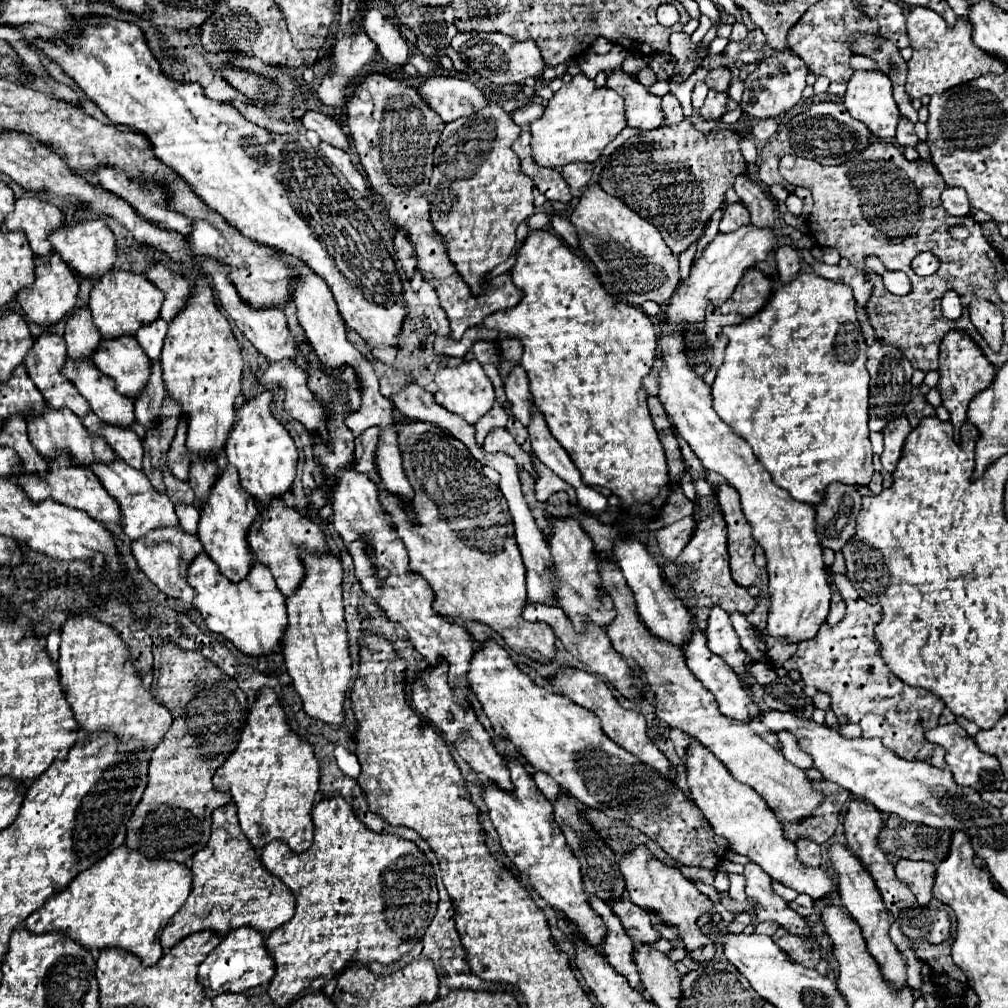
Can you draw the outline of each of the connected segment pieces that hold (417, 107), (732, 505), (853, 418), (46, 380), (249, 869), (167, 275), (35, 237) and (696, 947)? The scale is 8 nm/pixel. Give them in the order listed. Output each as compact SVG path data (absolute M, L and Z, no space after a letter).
M370 74L354 88L354 96L348 102L348 128L360 154L360 162L368 174L370 188L384 198L392 222L398 228L406 228L416 246L418 270L438 292L440 304L450 320L450 338L460 340L468 328L478 326L486 316L516 306L522 300L522 290L514 286L510 270L508 274L492 278L496 286L490 284L482 296L474 298L448 258L446 242L438 236L430 222L430 202L426 192L432 170L432 152L444 130L444 122L438 114L434 114L434 110L430 110L430 106L426 106L420 94L400 80Z
M726 484L716 486L716 498L728 522L728 552L730 552L730 568L734 582L744 588L756 586L762 592L766 592L768 572L754 564L756 542L752 538L752 526L748 524L742 512L736 490Z
M798 274L796 280L792 280L790 284L782 286L778 284L770 302L766 304L766 308L758 314L754 314L748 320L742 320L740 324L734 326L726 326L724 334L730 338L730 344L726 348L726 356L722 366L718 368L716 380L710 388L712 392L712 408L722 416L722 420L726 424L730 424L730 428L734 432L738 432L754 450L756 458L762 462L762 466L766 466L766 470L772 474L772 482L784 490L788 490L788 494L794 500L806 502L806 504L820 504L822 498L826 496L826 488L832 482L842 482L842 484L858 484L858 486L868 486L870 478L874 474L872 468L872 446L870 446L870 430L868 430L868 382L870 382L870 374L866 370L866 350L868 346L864 344L862 338L862 330L856 318L856 300L852 296L852 288L834 280L826 280L820 278L816 274Z
M44 330L44 332L34 340L34 346L30 348L28 356L24 358L24 366L26 366L26 370L28 370L28 376L32 378L32 382L36 384L36 388L42 392L44 400L46 400L52 408L64 408L64 406L66 406L66 408L70 408L76 416L84 418L84 416L88 414L90 406L84 402L82 394L78 394L78 390L74 390L74 384L60 374L60 368L62 368L62 364L64 364L64 360L66 360L66 348L64 348L64 346L66 346L66 344L64 344L64 340L62 340L58 334L54 334L52 330Z
M234 802L214 810L212 814L212 836L204 850L192 858L192 892L184 906L176 912L170 924L162 932L162 948L168 950L182 938L212 928L220 934L226 934L232 928L252 926L260 932L276 930L286 924L294 914L294 894L290 888L274 878L260 860L256 848L248 842L238 826Z
M154 264L146 270L146 278L158 286L160 290L164 290L166 298L160 310L160 318L166 322L172 322L174 316L182 310L184 302L190 296L190 286L184 280L182 272L174 272L172 268L164 266L164 264Z
M18 198L14 202L14 210L6 216L4 226L8 230L22 228L34 254L42 258L50 254L52 246L48 242L48 234L64 226L64 214L50 202L42 202L38 198Z
M638 846L638 850L632 850L626 858L622 858L620 870L624 874L630 900L648 912L654 912L658 920L664 922L666 926L676 928L678 938L684 942L684 948L694 962L708 962L714 958L716 940L712 940L708 934L702 932L700 926L696 926L704 914L712 912L714 904L710 902L710 898L700 894L696 886L690 880L686 880L678 868L670 868L662 862L654 862L654 858L650 858L650 852Z

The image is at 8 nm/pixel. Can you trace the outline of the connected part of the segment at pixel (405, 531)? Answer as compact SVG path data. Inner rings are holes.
M408 422L400 424L400 450L404 458L404 470L406 476L416 492L412 510L418 518L418 524L412 524L406 520L402 504L396 500L396 496L388 494L386 490L380 490L380 502L384 504L386 512L392 516L392 522L398 526L398 536L406 544L406 550L410 554L410 570L424 576L434 590L434 596L438 600L436 612L440 616L450 618L450 622L480 622L494 632L498 632L506 646L510 646L514 652L524 654L536 662L548 664L556 656L556 636L554 630L546 624L530 624L522 618L522 606L526 606L526 582L524 582L524 564L522 556L514 538L514 522L510 518L506 498L502 498L502 492L496 484L492 484L482 474L482 464L458 442L456 438L450 438L444 430L438 430L434 424L426 422Z

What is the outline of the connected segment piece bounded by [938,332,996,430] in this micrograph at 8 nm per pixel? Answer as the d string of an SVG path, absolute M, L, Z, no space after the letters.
M950 332L940 346L940 396L942 396L942 406L950 412L952 416L952 424L954 430L960 430L962 424L966 422L966 412L968 412L968 404L970 400L982 392L984 388L988 388L994 380L994 366L990 366L990 362L986 362L984 354L978 350L976 342L970 340L968 334L962 332Z

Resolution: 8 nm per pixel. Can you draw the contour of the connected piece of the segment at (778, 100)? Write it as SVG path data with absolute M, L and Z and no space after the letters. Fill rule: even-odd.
M774 52L766 58L752 74L748 74L744 82L742 110L754 118L772 118L788 112L802 98L802 90L806 88L806 64L792 52Z

